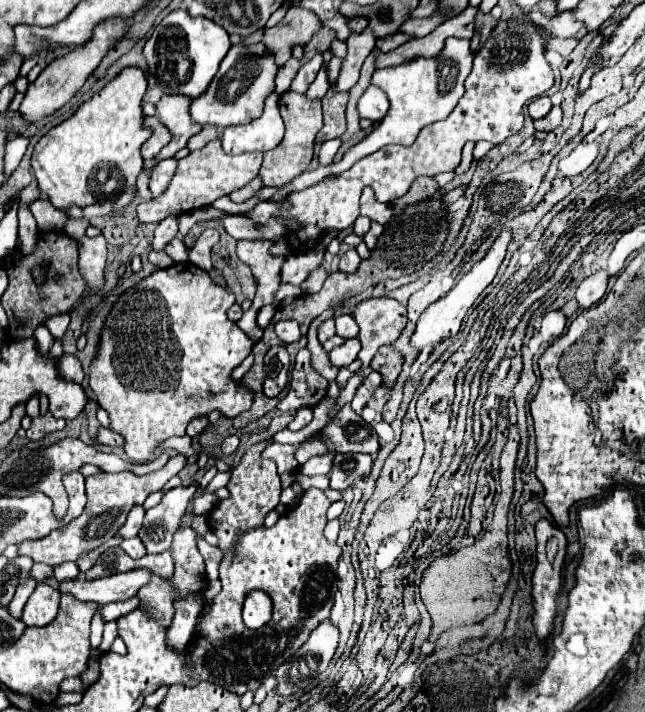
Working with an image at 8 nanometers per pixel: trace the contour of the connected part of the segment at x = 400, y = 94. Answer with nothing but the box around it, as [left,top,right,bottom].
[272,38,472,200]

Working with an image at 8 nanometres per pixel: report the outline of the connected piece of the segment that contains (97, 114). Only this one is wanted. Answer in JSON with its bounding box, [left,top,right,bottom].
[32,68,150,216]

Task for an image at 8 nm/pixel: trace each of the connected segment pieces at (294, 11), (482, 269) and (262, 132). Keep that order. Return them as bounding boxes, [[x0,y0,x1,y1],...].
[[262,8,320,66],[412,232,510,352],[222,94,284,156]]

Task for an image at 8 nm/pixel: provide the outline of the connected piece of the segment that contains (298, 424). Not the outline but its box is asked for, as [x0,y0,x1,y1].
[288,408,312,432]

